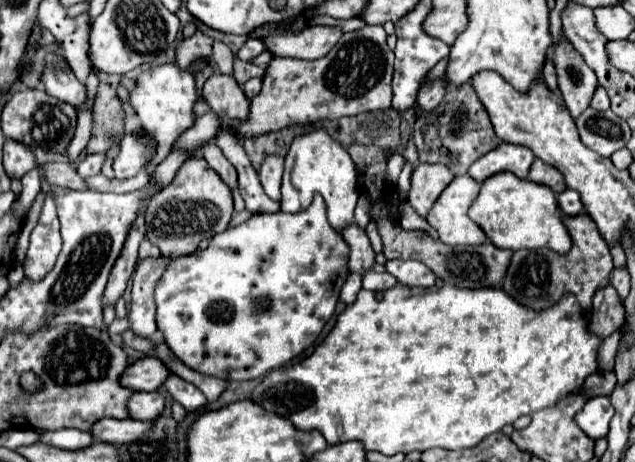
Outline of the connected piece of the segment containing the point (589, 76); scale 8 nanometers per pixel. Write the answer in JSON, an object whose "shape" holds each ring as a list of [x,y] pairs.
{"shape":[[[561,35],[561,41],[555,45],[551,59],[561,81],[559,89],[563,93],[565,105],[573,119],[577,119],[593,99],[597,89],[597,75],[565,35]]]}

